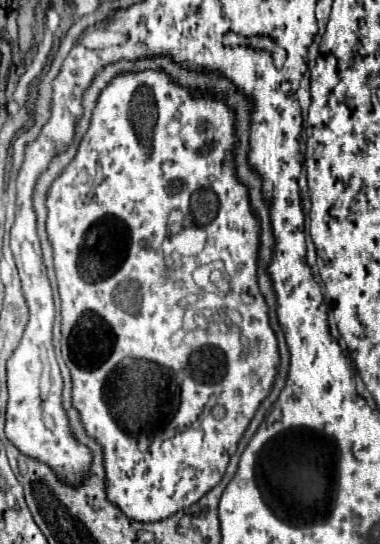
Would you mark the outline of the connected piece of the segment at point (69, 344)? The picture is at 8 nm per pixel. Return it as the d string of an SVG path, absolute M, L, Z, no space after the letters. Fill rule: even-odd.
M146 70L140 74L122 74L122 76L116 76L106 86L106 90L100 94L98 104L92 112L90 130L86 132L86 138L82 138L76 158L64 170L64 174L60 178L56 178L56 182L50 188L50 196L46 200L48 234L52 236L54 246L66 244L64 252L60 252L60 256L56 256L56 260L58 260L56 272L58 272L58 286L60 286L60 298L62 298L62 358L72 372L74 406L82 416L82 422L84 422L88 436L96 438L104 446L110 500L114 500L114 504L118 504L118 508L122 508L122 512L126 516L130 516L132 520L138 520L138 522L164 520L182 508L190 508L190 504L196 504L210 488L214 488L214 484L218 484L222 480L224 470L228 466L228 460L238 446L238 440L242 438L244 430L248 428L260 402L272 390L272 384L276 378L278 344L276 344L276 336L268 324L266 302L264 302L264 298L258 290L258 284L256 284L256 252L258 252L258 236L256 234L260 232L260 224L250 210L250 202L244 198L244 194L246 194L244 186L240 186L240 182L236 180L236 174L232 170L232 152L226 150L226 144L236 144L232 110L226 106L226 102L212 100L208 96L198 96L198 94L174 84L170 80L170 76L162 70ZM192 194L194 194L194 224L202 226L208 232L206 248L196 256L172 254L172 258L174 258L172 276L166 276L162 242L164 242L164 238L172 236L170 226L168 226L168 214L172 210L182 210L184 214L188 214ZM200 266L210 268L210 278L208 278L206 286L198 286L194 280L194 270L198 270ZM232 312L238 312L238 322L236 322L236 318L232 318ZM240 338L246 338L248 344L258 350L258 354L248 354L246 358L242 358ZM154 366L164 366L164 392L162 392L162 372L160 372L162 368L154 368Z

